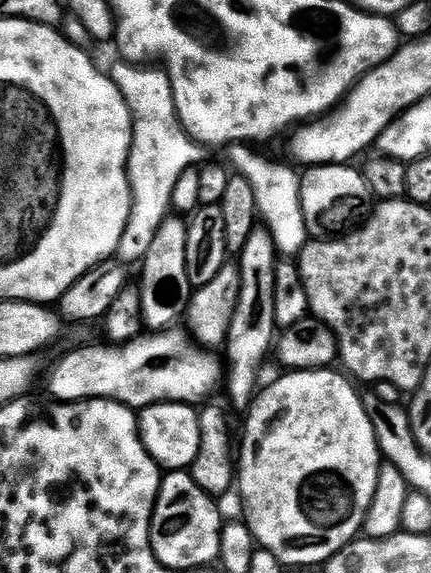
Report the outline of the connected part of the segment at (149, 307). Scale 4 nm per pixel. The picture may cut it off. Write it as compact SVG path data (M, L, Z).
M174 219L164 221L161 231L157 231L157 239L153 239L153 247L149 247L141 262L141 268L143 282L138 282L137 288L144 326L151 331L170 330L174 326L171 324L186 314L193 292L187 274L187 225Z

